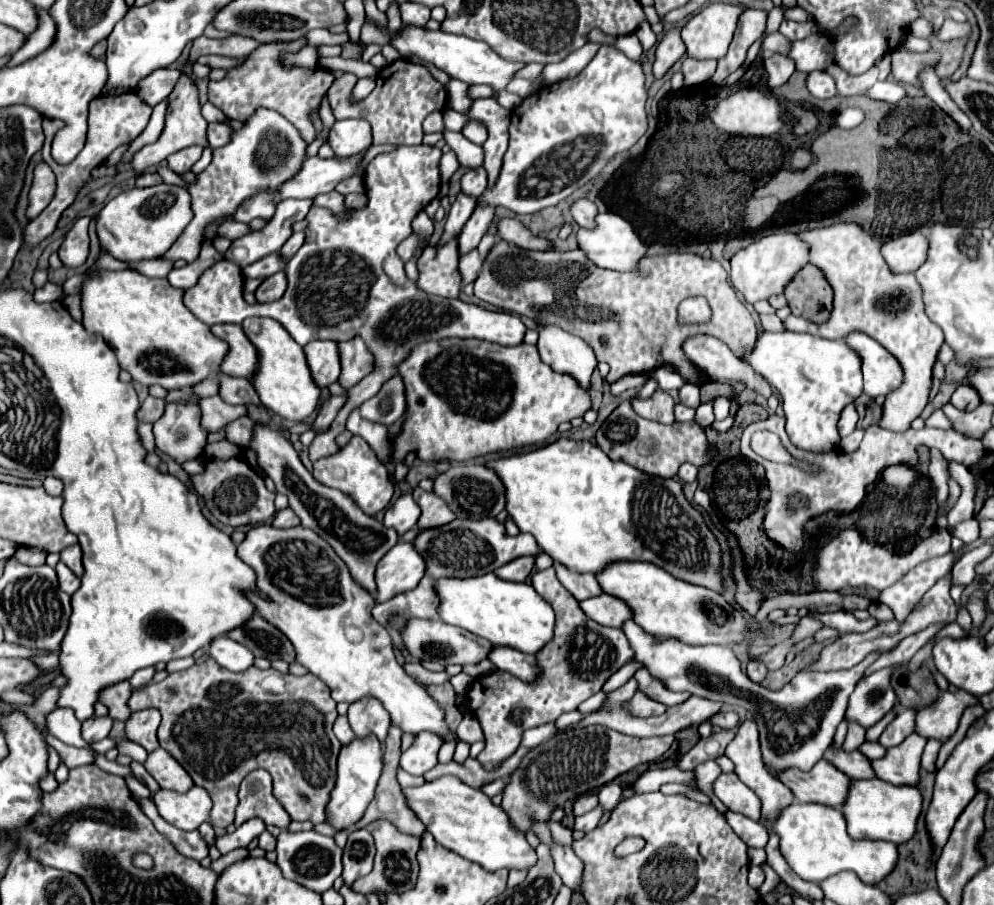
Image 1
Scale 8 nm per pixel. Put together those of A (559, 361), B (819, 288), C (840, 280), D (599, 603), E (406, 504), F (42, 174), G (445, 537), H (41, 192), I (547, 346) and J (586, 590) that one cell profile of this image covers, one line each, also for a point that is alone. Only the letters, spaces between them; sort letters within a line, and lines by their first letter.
A I
B
C
D
E
F H
G
J

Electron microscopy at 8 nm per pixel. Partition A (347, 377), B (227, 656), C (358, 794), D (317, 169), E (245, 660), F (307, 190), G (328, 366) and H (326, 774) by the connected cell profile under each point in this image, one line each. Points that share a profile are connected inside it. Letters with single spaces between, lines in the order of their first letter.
A
B E
C
D F
G
H

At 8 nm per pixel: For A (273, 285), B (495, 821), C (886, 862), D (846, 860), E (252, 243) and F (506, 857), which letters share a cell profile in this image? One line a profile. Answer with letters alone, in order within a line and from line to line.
A
B F
C D
E

